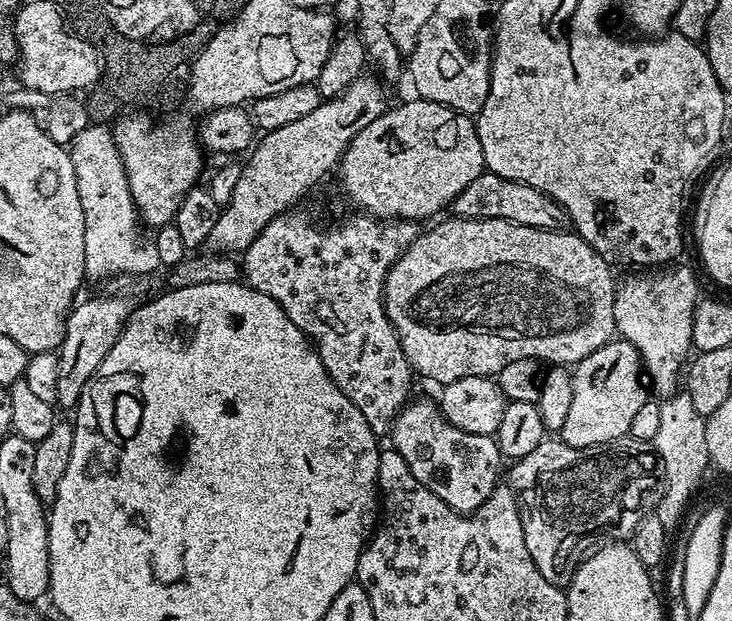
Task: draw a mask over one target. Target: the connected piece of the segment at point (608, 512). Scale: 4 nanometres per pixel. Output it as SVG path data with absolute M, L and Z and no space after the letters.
M545 438L536 449L530 451L525 457L517 459L511 466L512 481L510 487L516 493L516 503L520 505L520 517L522 518L522 534L526 534L526 550L530 550L530 558L534 558L534 566L538 566L542 578L554 586L567 589L568 583L572 581L574 571L574 560L572 564L572 552L576 558L591 553L597 546L605 542L624 542L635 533L636 528L643 522L645 516L649 515L650 509L657 503L658 489L662 484L661 463L656 453L652 450L639 452L636 448L628 448L627 439L617 440L610 444L599 444L589 448L572 448L559 438Z

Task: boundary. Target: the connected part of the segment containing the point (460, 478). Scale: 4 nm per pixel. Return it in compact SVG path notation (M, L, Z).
M416 400L405 404L404 409L396 415L396 421L390 429L390 444L398 454L410 466L410 474L422 482L422 486L429 488L446 506L450 506L455 512L471 514L477 512L485 504L493 492L496 491L500 480L500 462L502 455L495 435L483 436L482 434L470 434L466 430L458 430L458 426L451 424L440 411L439 403L428 400Z

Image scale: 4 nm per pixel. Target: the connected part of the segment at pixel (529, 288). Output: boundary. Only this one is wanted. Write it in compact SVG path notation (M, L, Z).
M453 215L451 219L434 225L429 232L421 231L414 243L392 263L384 283L384 309L394 326L396 336L400 339L400 345L412 366L413 373L420 375L421 372L426 379L437 380L437 385L443 386L450 382L458 382L458 378L495 377L502 370L502 366L518 362L518 358L539 360L548 366L575 366L617 335L614 298L618 280L617 277L612 277L613 265L607 264L583 238L576 235L575 231L551 232L545 228L522 226L498 218L471 220L465 216Z

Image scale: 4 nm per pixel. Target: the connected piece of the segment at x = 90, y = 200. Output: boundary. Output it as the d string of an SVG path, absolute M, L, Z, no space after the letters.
M89 124L70 144L78 198L85 219L85 275L90 279L142 276L161 267L155 243L142 244L136 234L138 213L126 178L125 164L111 133L103 125Z

